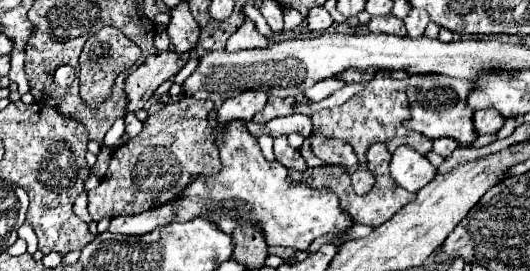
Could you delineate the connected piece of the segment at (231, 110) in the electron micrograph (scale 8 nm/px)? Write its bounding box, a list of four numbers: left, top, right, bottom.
[218,91,268,121]

